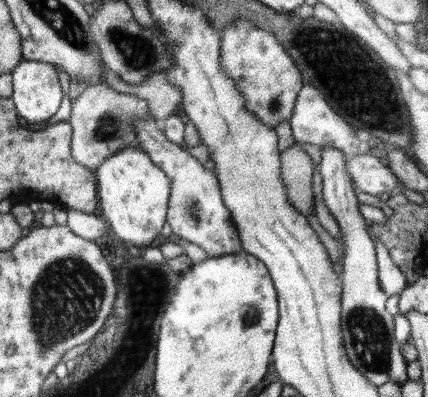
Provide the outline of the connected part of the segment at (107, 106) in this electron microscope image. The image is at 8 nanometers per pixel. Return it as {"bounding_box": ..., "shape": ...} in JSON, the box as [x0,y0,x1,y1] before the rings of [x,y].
{"bounding_box":[69,83,153,170],"shape":[[[105,83],[87,85],[79,97],[73,99],[69,122],[72,126],[71,155],[75,162],[96,170],[109,156],[119,150],[135,148],[141,150],[141,143],[133,132],[133,120],[153,118],[149,103],[137,95],[123,93]]]}

